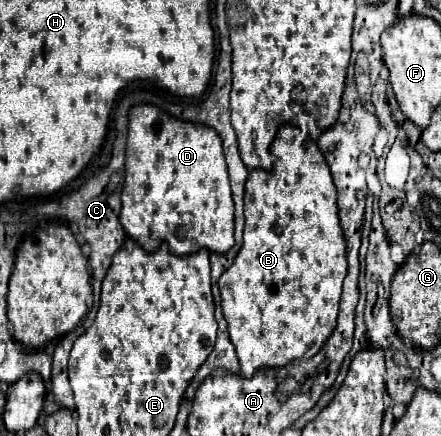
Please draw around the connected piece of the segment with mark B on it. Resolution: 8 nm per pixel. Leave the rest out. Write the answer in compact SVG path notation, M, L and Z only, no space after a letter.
M283 124L277 130L277 136L271 144L271 154L275 156L275 164L271 170L263 168L253 168L249 172L249 178L245 182L245 230L243 230L243 246L237 252L233 264L221 274L219 280L219 292L221 292L221 306L223 306L223 316L229 324L229 336L231 342L237 350L237 358L241 362L241 374L243 376L253 376L257 368L269 366L285 366L291 360L297 358L311 358L319 352L323 342L329 338L337 324L337 310L339 310L339 298L341 298L341 286L343 278L347 274L347 260L345 260L345 238L343 230L339 226L339 216L337 216L337 192L331 180L331 170L329 164L325 164L325 156L321 156L321 150L317 148L315 140L309 140L309 136L301 134L301 130L293 124Z

